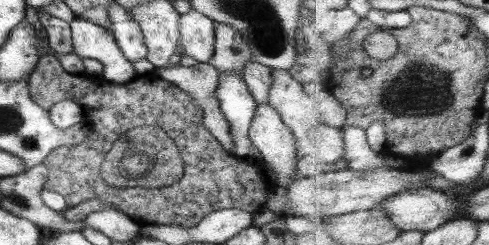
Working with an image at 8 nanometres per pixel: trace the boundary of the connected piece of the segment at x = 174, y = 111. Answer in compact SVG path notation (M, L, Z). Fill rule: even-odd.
M44 53L38 56L38 61L29 73L28 95L31 101L41 109L50 110L62 99L72 99L72 102L84 109L86 124L88 124L88 137L80 141L78 145L60 146L49 153L43 165L47 171L47 179L43 184L44 189L55 191L62 195L66 208L75 206L87 199L99 199L113 205L130 219L140 225L160 224L179 225L180 227L195 227L195 225L206 215L224 213L229 208L241 209L250 215L254 215L264 209L266 195L274 186L264 178L259 165L248 165L244 161L238 161L231 152L222 150L218 141L204 129L200 107L192 101L189 95L178 89L174 84L161 80L153 75L137 76L133 80L123 84L107 82L101 76L91 77L88 75L75 75L65 72L52 53ZM145 126L156 127L178 147L178 156L182 160L182 177L178 182L159 188L126 187L117 188L102 183L98 179L100 164L104 160L107 151L110 150L114 141L126 133L126 131L142 128Z

